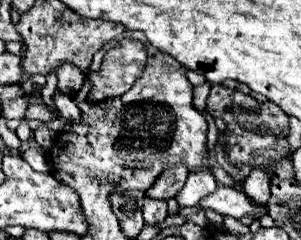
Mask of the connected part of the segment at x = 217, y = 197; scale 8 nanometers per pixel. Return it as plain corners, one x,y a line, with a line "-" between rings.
218,185
218,189
208,195
208,199
202,199
198,203
198,207
210,207
220,215
230,215
236,219
242,219
246,215
250,217
262,217
268,213
268,205
260,205
256,201
252,201
248,195
244,195
244,191
234,189
234,187
226,187
226,185

